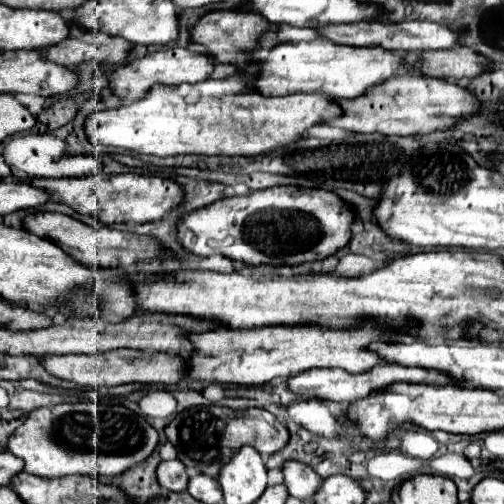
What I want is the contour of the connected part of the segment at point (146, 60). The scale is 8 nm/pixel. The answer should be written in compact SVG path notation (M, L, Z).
M168 48L168 50L158 50L154 54L148 54L144 58L136 58L130 64L122 66L118 72L110 74L110 88L120 98L132 102L132 100L142 100L154 84L164 84L164 86L196 84L208 80L212 72L214 72L214 58L210 54L198 54L188 48Z

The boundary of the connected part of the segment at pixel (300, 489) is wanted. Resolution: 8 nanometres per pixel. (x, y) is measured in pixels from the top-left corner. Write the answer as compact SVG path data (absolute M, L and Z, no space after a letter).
M286 460L282 466L282 474L284 474L284 486L288 494L302 500L310 498L322 482L322 478L310 466L298 460Z

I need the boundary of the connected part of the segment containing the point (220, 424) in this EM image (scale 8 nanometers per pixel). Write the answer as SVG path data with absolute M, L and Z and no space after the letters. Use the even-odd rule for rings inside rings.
M226 406L186 408L164 428L164 434L174 444L178 460L184 462L184 466L214 478L242 444L250 444L262 454L274 454L288 442L288 428L278 422L274 414L260 408L246 408L238 412Z

